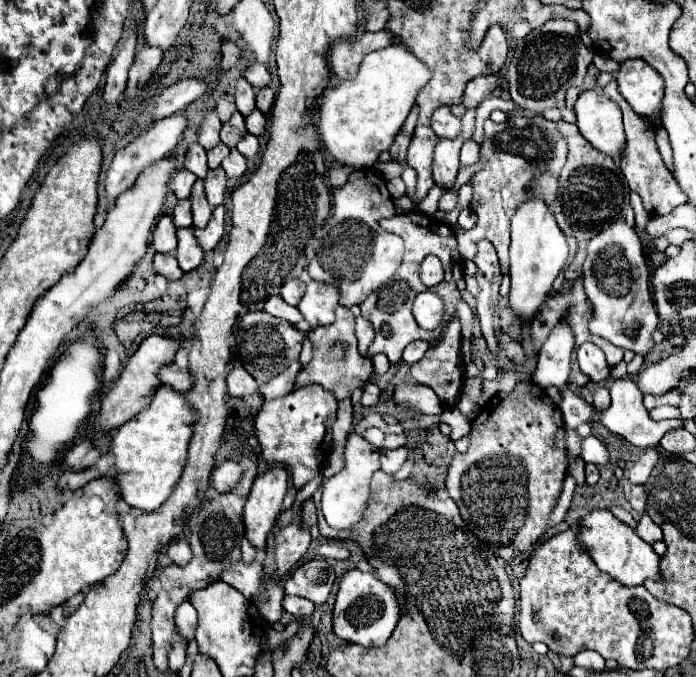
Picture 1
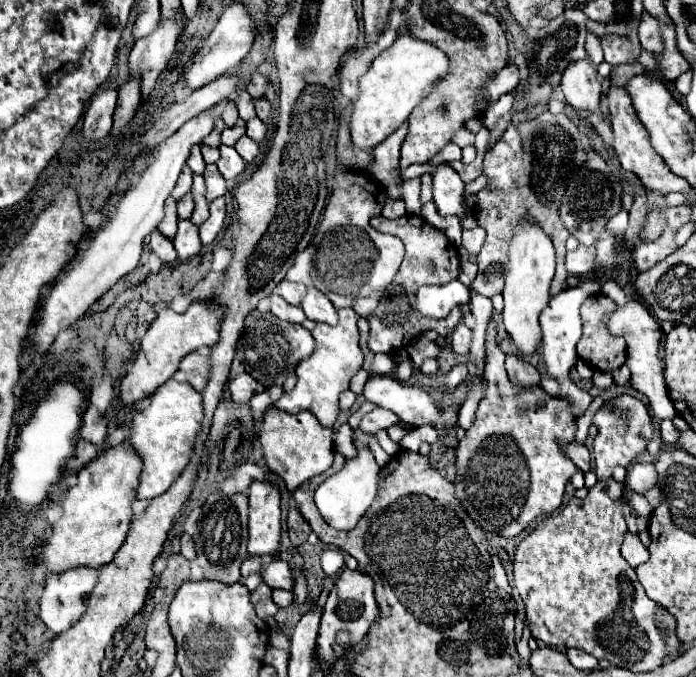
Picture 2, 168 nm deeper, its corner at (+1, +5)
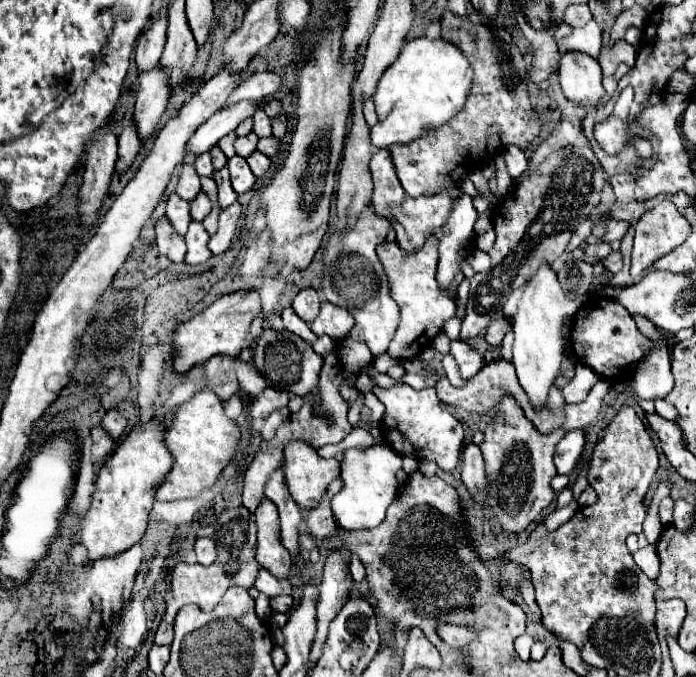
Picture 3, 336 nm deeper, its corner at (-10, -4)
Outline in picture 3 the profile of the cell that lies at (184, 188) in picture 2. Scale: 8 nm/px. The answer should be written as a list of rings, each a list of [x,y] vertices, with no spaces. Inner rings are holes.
[[[183,164],[183,168],[177,174],[177,184],[175,184],[175,192],[183,198],[183,200],[193,200],[199,192],[201,192],[201,184],[199,184],[199,174],[195,174],[195,168],[191,164]]]

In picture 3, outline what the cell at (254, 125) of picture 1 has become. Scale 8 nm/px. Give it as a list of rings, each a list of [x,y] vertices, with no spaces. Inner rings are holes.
[[[271,136],[271,138],[261,138],[259,144],[257,144],[257,150],[263,152],[265,156],[273,156],[273,154],[277,152],[277,148],[279,148],[279,140],[277,140],[275,136]]]

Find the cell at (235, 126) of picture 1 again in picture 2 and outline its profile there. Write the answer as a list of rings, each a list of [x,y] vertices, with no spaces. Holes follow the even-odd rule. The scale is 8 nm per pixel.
[[[238,119],[234,127],[226,127],[222,131],[222,145],[236,145],[236,141],[246,133],[246,121]]]

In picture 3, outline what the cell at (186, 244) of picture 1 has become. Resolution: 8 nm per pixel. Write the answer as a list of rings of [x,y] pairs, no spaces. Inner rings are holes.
[[[201,222],[189,224],[189,230],[185,234],[185,242],[187,242],[187,254],[185,254],[187,264],[203,264],[211,258],[211,250],[207,248],[209,234]]]

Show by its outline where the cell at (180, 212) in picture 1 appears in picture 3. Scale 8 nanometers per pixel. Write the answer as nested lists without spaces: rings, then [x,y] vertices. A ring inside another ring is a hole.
[[[199,192],[197,198],[191,202],[191,218],[197,222],[203,222],[203,218],[209,214],[211,210],[211,202],[205,196],[205,192]]]

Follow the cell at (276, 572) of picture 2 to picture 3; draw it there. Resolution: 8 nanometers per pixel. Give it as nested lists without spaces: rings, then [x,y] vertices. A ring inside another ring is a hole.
[[[263,568],[259,570],[255,584],[253,584],[261,594],[273,598],[273,596],[281,596],[281,594],[291,594],[293,586],[289,584],[289,580],[277,580],[275,576],[267,574]]]

